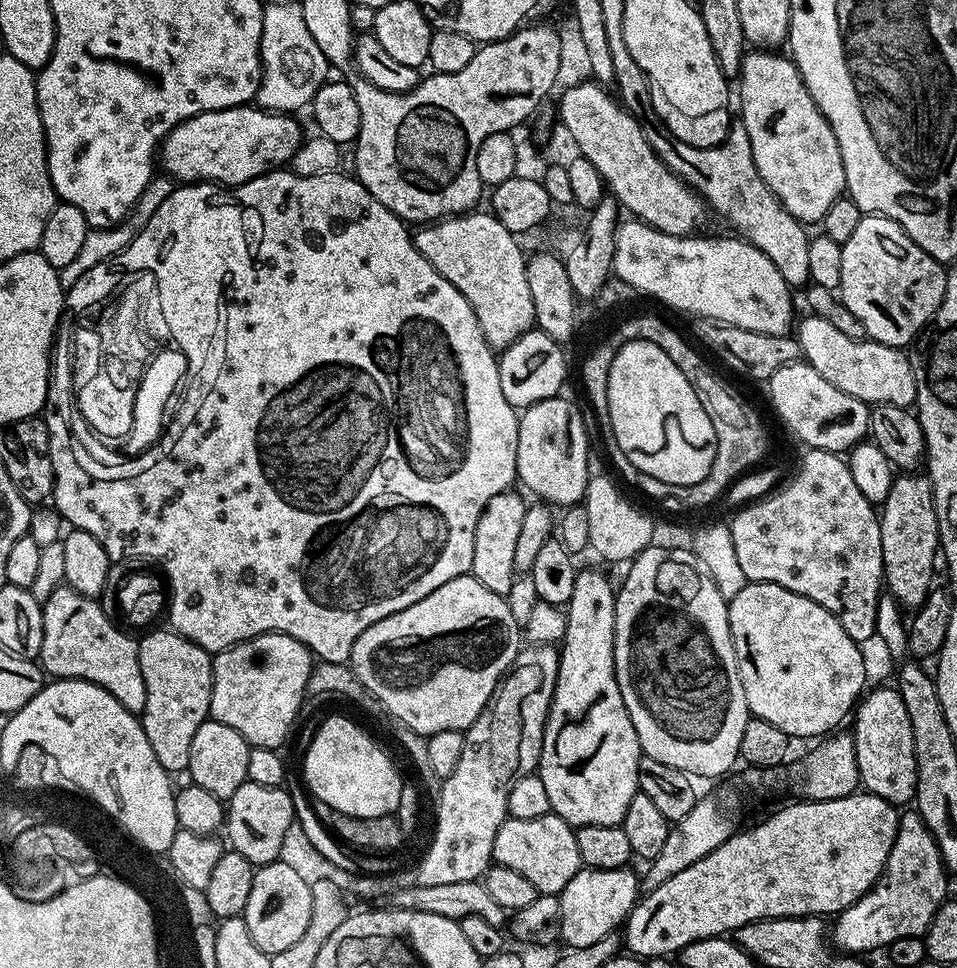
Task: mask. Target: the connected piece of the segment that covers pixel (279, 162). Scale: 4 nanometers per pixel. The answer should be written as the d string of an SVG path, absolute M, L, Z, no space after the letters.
M241 106L203 112L183 120L164 137L158 149L158 164L176 182L215 182L221 186L245 184L270 171L285 167L301 146L300 124L280 110L265 110L260 106Z

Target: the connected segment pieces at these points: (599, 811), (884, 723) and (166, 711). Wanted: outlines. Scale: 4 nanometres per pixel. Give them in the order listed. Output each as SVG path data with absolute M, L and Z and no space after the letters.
M596 568L577 571L574 594L570 594L566 611L566 634L558 648L558 678L548 720L544 724L538 775L542 778L542 786L546 786L552 812L561 816L567 824L576 828L623 825L630 798L634 798L638 791L638 762L642 753L634 722L630 722L630 714L622 702L614 670L614 584Z
M892 686L870 692L857 703L851 721L853 724L850 724L858 758L860 784L863 791L872 792L878 798L886 798L886 802L897 806L911 805L916 799L918 770L914 754L914 730L910 730L906 702L902 702L902 694Z
M148 630L143 633L144 637L138 640L138 666L142 666L142 678L146 682L146 706L142 713L142 723L146 730L146 738L150 738L150 746L154 746L154 758L158 758L158 762L162 762L164 769L169 774L187 773L188 763L190 762L190 742L194 742L194 733L198 730L198 726L202 726L202 722L209 719L212 711L212 662L213 653L205 650L202 646L198 646L194 642L190 642L186 637L180 635L175 630L167 630L168 632L152 632L156 630Z

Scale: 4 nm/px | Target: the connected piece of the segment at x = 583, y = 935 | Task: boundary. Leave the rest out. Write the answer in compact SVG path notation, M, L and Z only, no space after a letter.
M581 867L570 882L559 892L561 941L568 943L569 949L594 946L602 938L617 931L627 921L642 892L642 880L632 873L631 867L614 870L598 870Z

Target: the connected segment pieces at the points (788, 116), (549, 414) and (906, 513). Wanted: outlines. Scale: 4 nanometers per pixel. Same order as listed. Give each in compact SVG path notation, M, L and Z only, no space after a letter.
M752 50L745 55L738 73L741 100L738 120L746 126L754 166L758 166L762 182L770 186L793 218L805 226L812 226L822 221L830 206L845 195L842 154L838 150L838 138L834 138L834 130L830 130L830 122L826 122L814 98L810 98L810 90L806 90L796 65L787 55L776 55L780 54L772 50Z
M563 395L551 396L523 409L518 416L516 474L519 483L524 483L548 506L579 504L589 491L588 432L584 429L584 416L564 399Z
M924 474L897 475L890 486L890 494L886 494L879 518L887 595L893 596L901 606L919 606L934 587L932 571L936 568L936 560L938 564L940 547L932 481Z

